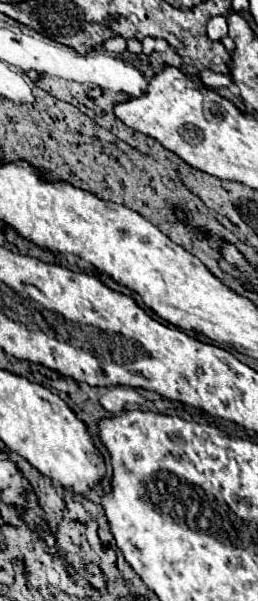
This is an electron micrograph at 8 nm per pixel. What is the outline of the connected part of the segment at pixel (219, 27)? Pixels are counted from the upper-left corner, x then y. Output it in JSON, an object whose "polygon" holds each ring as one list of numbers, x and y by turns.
{"polygon":[[213,16,207,24,207,36,211,40,223,40,227,36,227,24,223,16]]}

